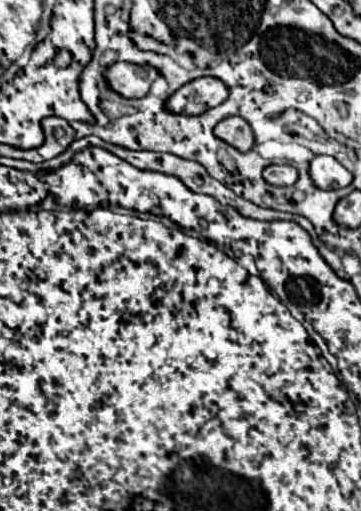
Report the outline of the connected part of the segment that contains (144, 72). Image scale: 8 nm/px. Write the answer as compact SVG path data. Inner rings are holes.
M115 62L105 72L105 78L109 86L123 98L143 98L149 94L151 84L159 78L159 70L145 64Z

